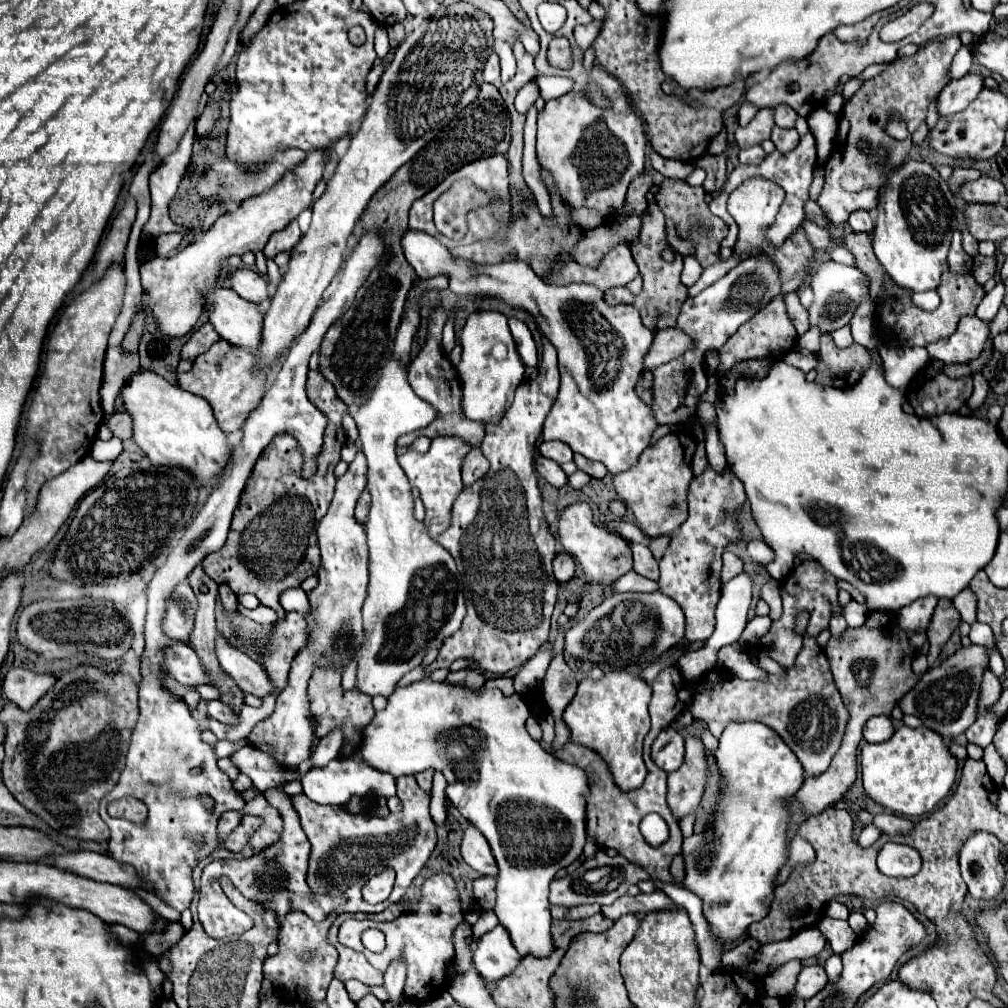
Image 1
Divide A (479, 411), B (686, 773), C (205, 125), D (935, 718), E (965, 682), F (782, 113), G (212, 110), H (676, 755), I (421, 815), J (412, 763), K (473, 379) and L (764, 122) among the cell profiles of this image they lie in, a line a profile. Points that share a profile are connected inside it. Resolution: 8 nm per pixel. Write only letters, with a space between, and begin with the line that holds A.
A K
B
C G
D E
F
H
I
J
L

